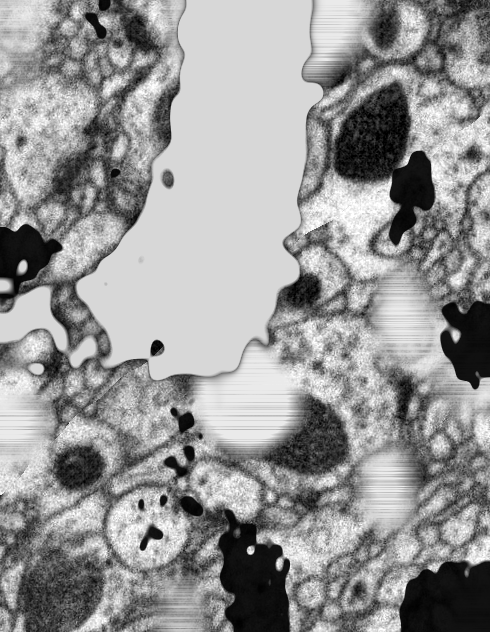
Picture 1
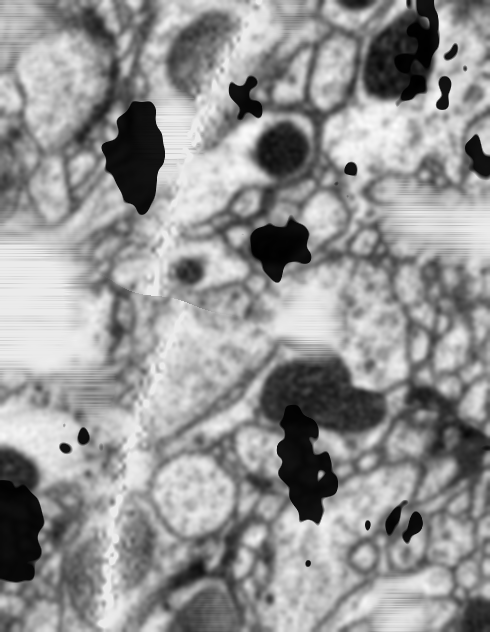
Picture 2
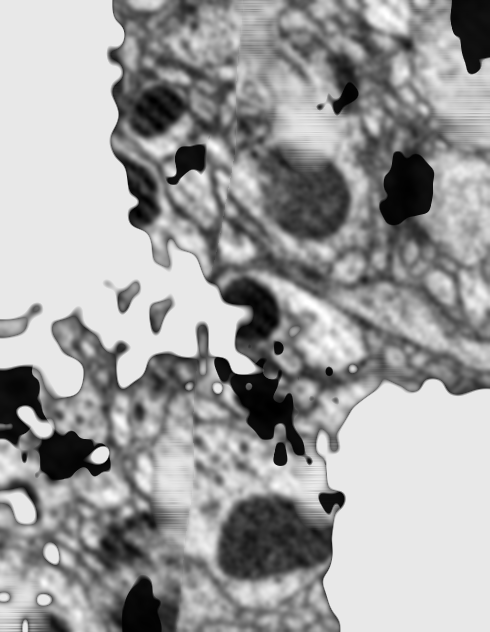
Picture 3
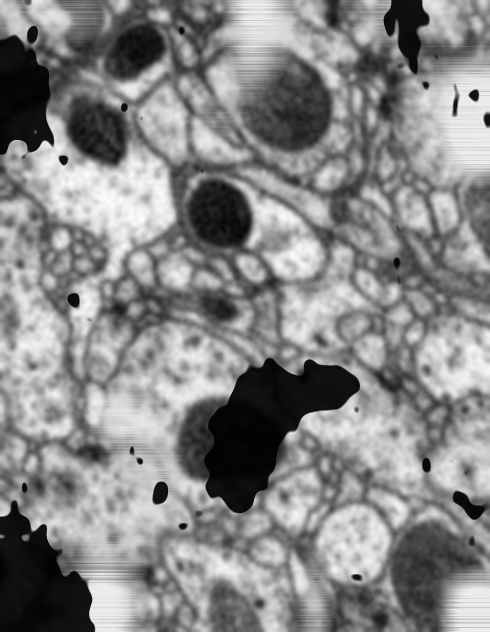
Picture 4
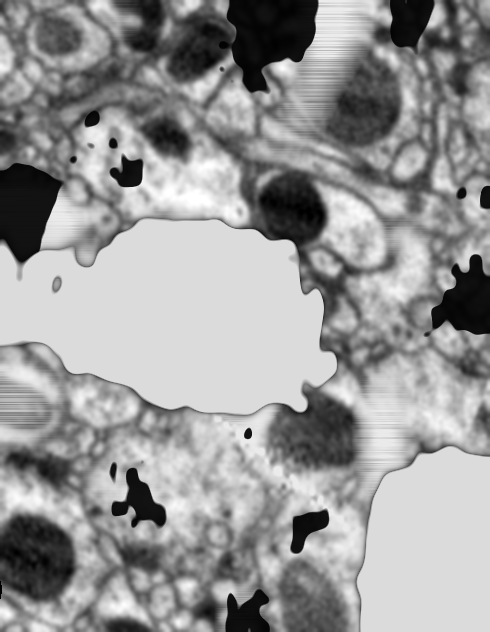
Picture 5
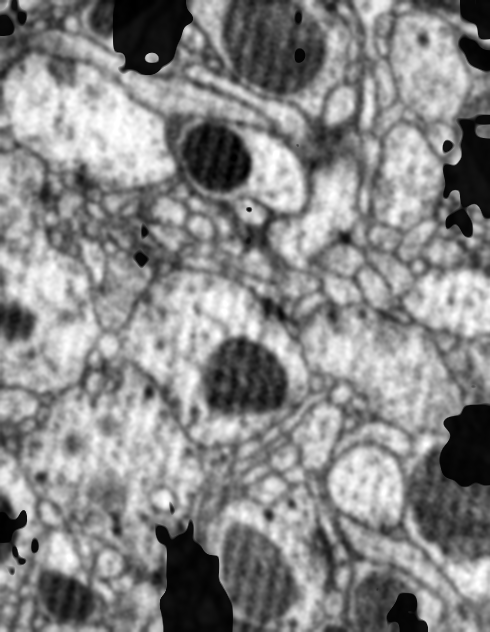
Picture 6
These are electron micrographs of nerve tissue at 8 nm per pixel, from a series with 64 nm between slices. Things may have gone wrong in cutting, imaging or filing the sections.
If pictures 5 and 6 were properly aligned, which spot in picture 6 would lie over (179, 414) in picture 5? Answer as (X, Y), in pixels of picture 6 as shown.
(121, 381)

